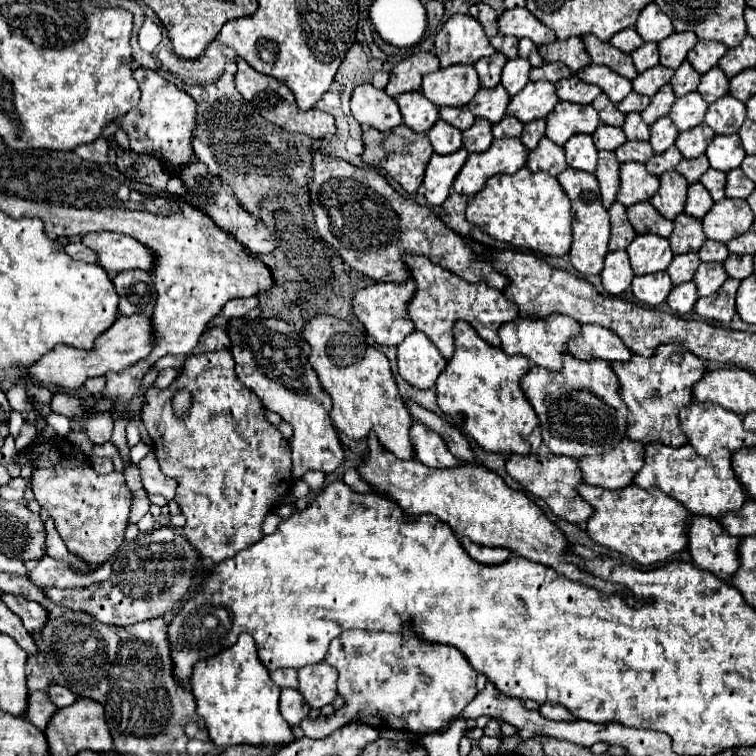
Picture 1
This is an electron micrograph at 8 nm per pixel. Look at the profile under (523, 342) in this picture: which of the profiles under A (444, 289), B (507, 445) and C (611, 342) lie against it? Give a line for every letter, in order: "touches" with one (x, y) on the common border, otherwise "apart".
A: touches (500, 326)
B: touches (515, 355)
C: touches (572, 336)

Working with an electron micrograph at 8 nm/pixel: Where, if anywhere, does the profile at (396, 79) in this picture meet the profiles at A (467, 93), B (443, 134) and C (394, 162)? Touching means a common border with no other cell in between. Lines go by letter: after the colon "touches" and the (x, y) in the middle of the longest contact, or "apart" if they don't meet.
A: touches (428, 74)
B: apart
C: apart

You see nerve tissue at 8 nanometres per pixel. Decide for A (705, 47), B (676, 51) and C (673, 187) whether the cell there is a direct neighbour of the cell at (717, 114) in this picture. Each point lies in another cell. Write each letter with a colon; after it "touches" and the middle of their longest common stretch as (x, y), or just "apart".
A: apart
B: apart
C: apart

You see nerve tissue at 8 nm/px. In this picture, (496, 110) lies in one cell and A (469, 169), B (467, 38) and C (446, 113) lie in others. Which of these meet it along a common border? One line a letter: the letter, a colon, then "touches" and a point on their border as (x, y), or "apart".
A: apart
B: apart
C: touches (471, 111)

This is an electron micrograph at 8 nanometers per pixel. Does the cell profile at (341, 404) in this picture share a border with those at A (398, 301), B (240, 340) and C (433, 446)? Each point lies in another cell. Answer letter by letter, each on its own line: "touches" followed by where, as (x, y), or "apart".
A: touches (371, 340)
B: touches (322, 389)
C: touches (410, 438)

